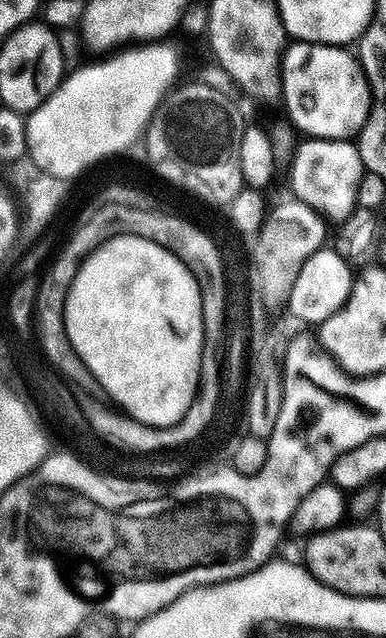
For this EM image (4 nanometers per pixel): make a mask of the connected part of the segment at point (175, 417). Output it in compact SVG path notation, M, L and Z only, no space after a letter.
M118 236L109 242L99 244L96 252L87 252L83 265L77 270L77 274L71 283L71 289L67 291L65 302L65 330L69 334L69 342L73 350L89 366L89 370L97 378L100 389L105 393L122 411L132 416L137 422L148 424L151 427L173 426L178 420L182 420L189 406L195 400L195 394L199 391L199 373L205 363L203 350L203 326L201 294L198 282L194 274L169 250L165 250L157 242L147 241L144 236Z

